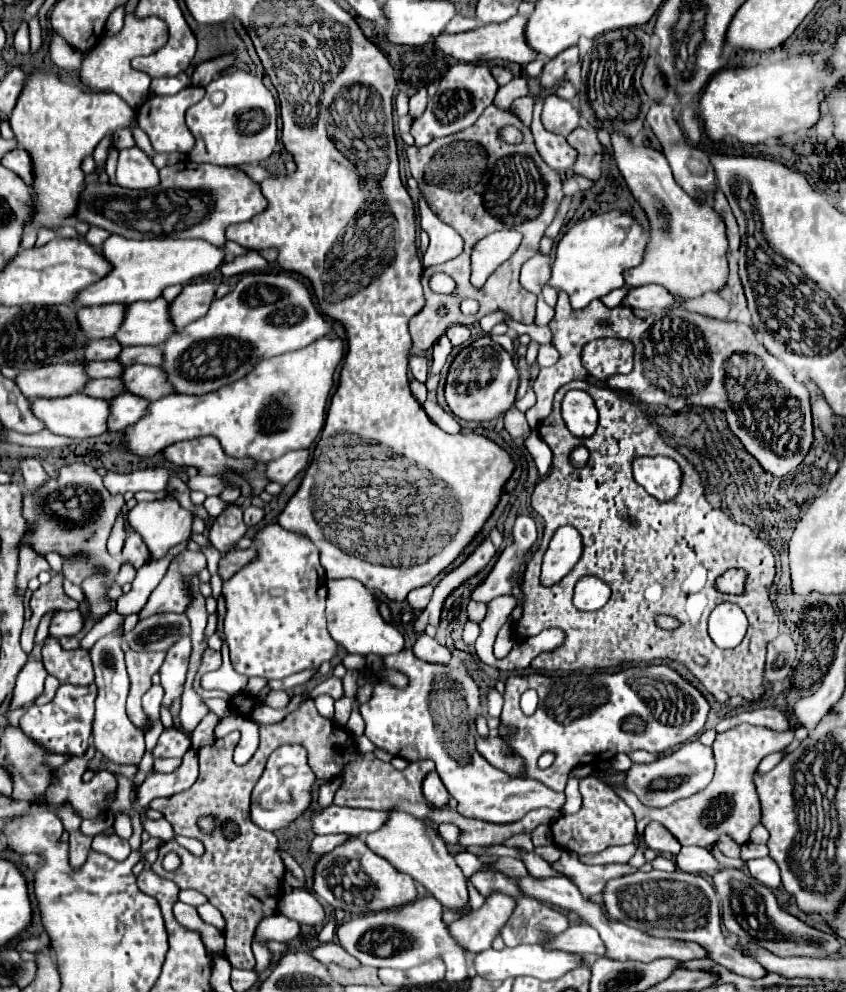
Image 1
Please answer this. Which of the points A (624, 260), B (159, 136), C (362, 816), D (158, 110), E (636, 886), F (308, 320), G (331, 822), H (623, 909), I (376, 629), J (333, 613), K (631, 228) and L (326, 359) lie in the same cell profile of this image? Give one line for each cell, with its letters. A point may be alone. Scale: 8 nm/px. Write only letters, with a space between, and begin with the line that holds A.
A K
B D
C G
E H
F
I J
L

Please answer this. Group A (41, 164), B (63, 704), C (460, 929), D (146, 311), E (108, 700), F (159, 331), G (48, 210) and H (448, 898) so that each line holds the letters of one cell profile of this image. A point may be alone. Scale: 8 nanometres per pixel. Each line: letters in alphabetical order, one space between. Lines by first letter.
A G
B
C
D F
E
H

